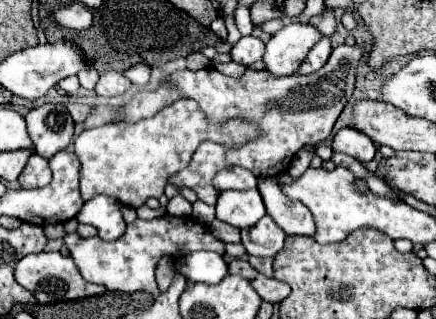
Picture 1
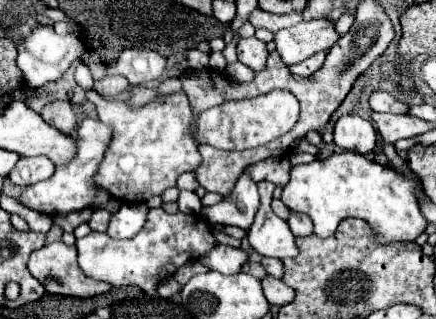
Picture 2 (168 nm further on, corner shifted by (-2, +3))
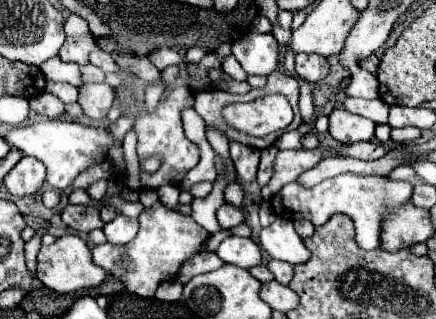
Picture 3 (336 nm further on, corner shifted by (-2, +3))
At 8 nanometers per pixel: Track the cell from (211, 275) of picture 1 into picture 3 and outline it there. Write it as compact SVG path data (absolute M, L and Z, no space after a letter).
M228 236L218 246L216 254L224 264L232 264L238 268L252 268L262 260L262 252L258 244L250 238L238 238L238 236Z

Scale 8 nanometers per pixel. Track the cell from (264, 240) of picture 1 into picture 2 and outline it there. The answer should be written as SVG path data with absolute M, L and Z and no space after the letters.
M258 182L260 208L250 228L248 240L250 240L250 246L260 256L272 256L272 258L286 260L286 258L298 256L298 246L294 242L294 234L290 232L288 224L282 218L278 218L270 208L275 187L272 182Z

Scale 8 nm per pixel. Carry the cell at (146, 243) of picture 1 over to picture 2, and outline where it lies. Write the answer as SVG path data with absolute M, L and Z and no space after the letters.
M152 208L148 212L144 228L130 240L114 240L108 234L100 234L100 232L92 232L92 234L76 240L78 262L80 262L80 268L84 270L86 276L90 276L94 280L110 282L112 286L138 286L146 294L156 294L158 282L162 282L164 278L172 276L182 264L186 264L190 260L196 260L196 258L202 258L216 244L218 242L212 236L212 232L208 228L208 220L204 216L200 216L200 214L184 214L184 212L166 214L162 208Z

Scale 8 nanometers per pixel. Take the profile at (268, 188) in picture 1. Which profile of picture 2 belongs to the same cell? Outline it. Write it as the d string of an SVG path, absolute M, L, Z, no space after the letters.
M290 212L288 226L290 226L294 236L310 236L314 232L312 220L306 214L300 214L300 212Z

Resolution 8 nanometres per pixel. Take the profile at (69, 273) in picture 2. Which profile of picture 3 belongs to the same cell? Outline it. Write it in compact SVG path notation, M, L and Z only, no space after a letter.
M74 234L60 236L54 244L42 246L36 256L36 262L38 262L36 274L42 280L42 284L58 294L70 294L70 292L78 292L86 288L96 288L106 280L106 272L94 266L94 262L90 260L90 248L86 246L86 242Z

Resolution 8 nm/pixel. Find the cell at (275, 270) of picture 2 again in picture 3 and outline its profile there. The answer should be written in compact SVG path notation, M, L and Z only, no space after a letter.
M270 260L268 262L268 270L274 274L274 280L278 280L280 284L288 284L292 280L292 276L294 276L292 264L278 262L278 260Z

